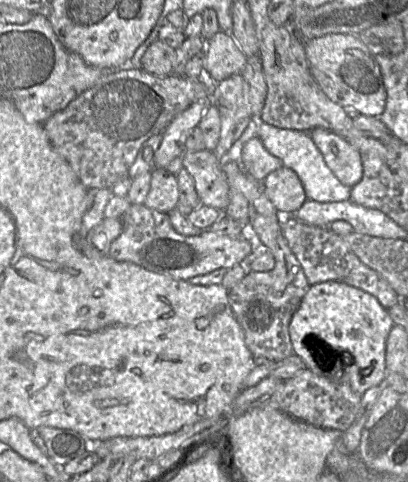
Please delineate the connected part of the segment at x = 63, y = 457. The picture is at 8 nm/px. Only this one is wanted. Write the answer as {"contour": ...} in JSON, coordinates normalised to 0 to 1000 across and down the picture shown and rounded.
{"contour":[[[96,884],[74,892],[81,917],[140,967],[154,967],[211,934],[213,915],[174,890]]]}

